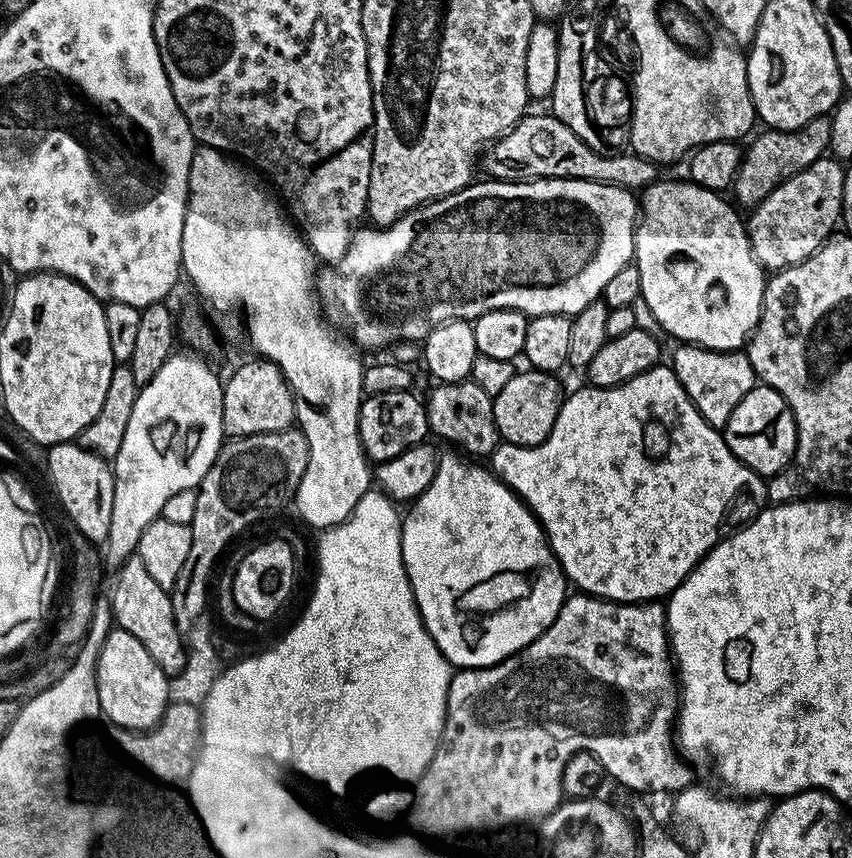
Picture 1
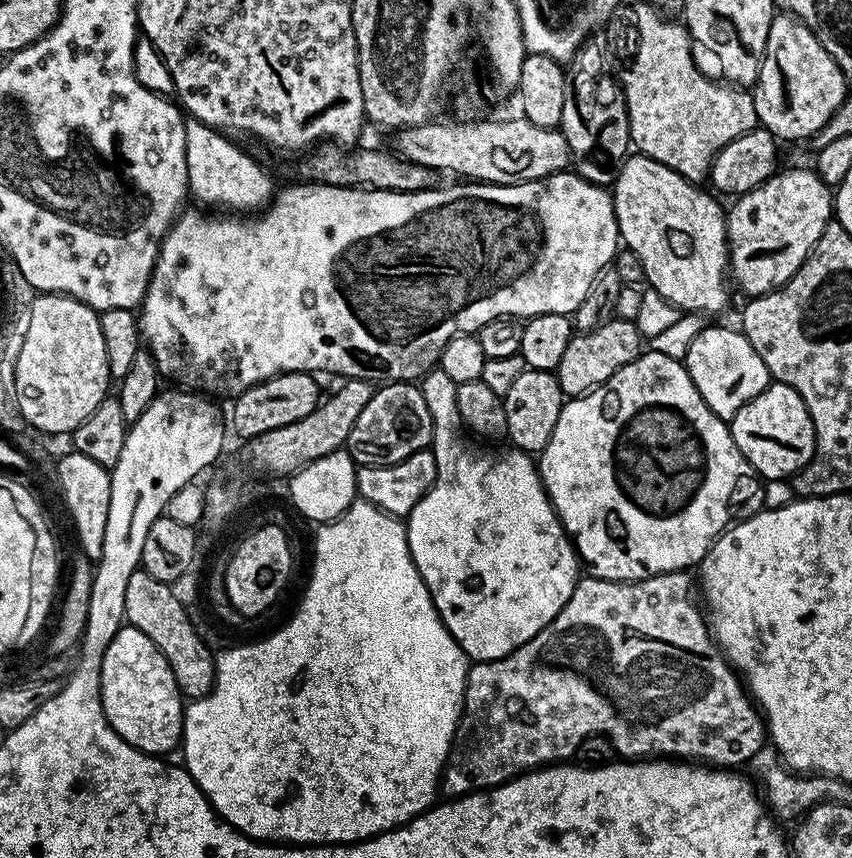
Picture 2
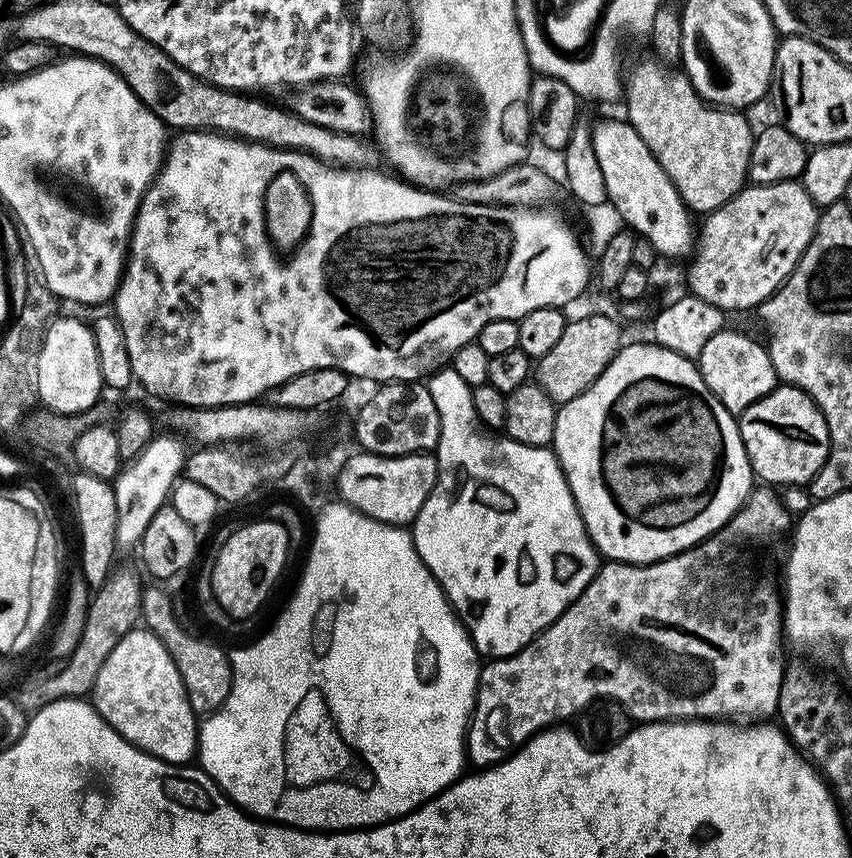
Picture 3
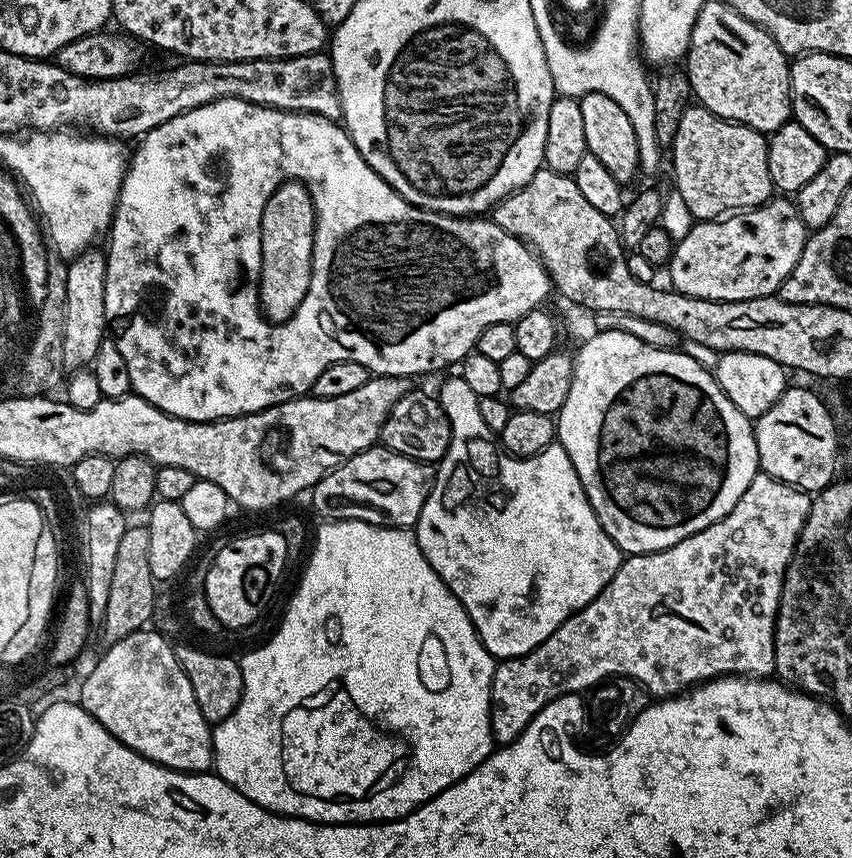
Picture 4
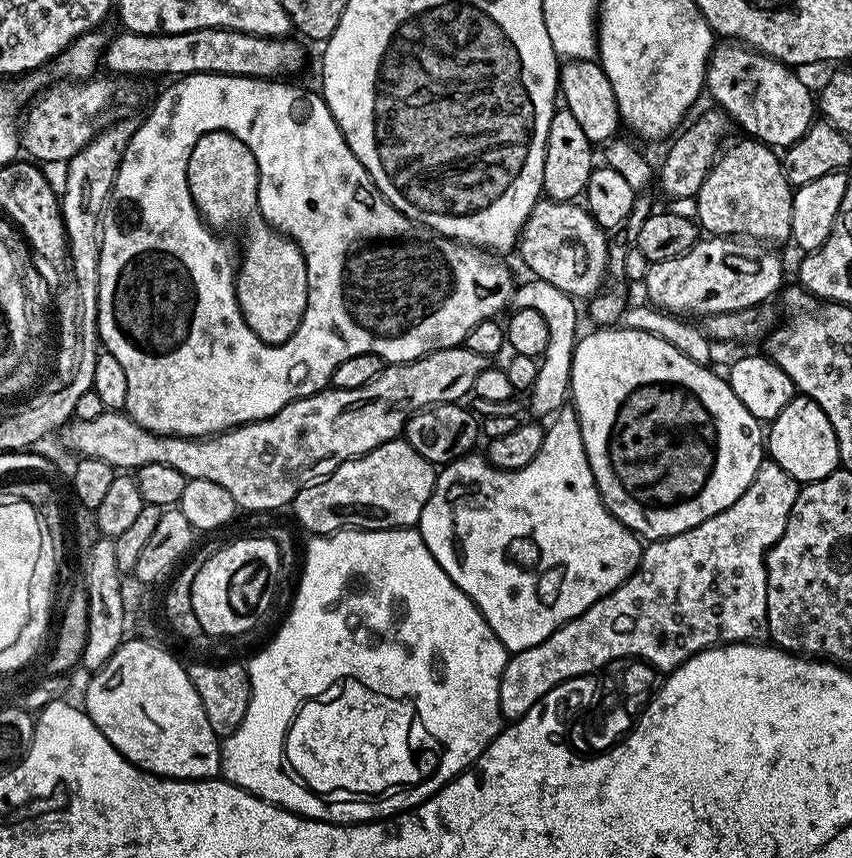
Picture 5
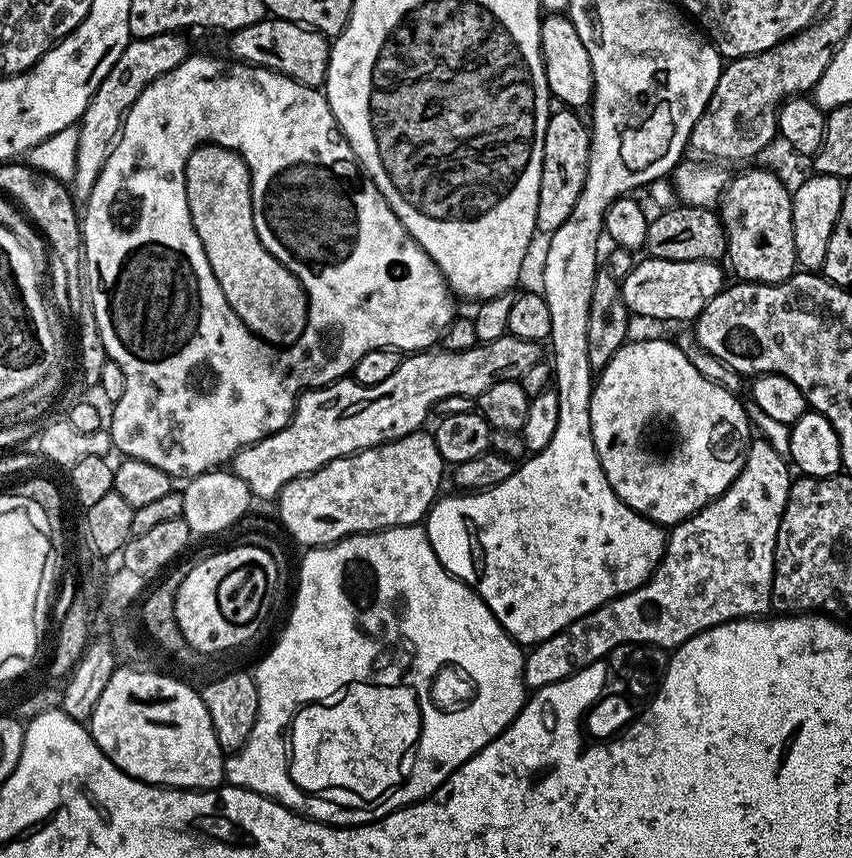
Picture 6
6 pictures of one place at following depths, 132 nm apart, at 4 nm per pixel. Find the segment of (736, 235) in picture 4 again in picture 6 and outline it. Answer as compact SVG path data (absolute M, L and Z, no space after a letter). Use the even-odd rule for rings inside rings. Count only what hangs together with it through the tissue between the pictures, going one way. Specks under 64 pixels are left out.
M637 259L630 274L620 281L622 302L626 302L633 317L645 316L648 320L695 321L696 315L726 286L724 272L714 260L678 262L677 260Z

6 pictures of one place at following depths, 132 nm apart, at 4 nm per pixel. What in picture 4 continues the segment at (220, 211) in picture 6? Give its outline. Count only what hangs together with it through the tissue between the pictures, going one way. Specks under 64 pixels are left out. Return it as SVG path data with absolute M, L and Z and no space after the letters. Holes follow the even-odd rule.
M287 180L267 201L260 222L260 307L273 324L283 324L302 306L312 273L316 212L303 181Z

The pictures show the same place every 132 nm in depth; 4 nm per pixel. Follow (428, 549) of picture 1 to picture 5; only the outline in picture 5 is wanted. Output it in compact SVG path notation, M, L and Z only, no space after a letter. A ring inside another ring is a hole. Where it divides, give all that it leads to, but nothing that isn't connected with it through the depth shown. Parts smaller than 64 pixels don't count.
M563 407L551 417L550 423L544 434L542 450L538 450L538 458L534 458L530 466L522 466L522 470L507 472L493 466L483 455L476 456L477 454L469 454L443 465L439 469L432 496L422 510L418 525L420 537L426 542L430 554L434 554L438 566L442 566L442 570L446 570L448 577L473 600L476 609L486 618L490 630L494 630L502 646L512 654L526 650L530 646L538 646L543 640L550 638L550 634L554 634L562 625L569 624L574 618L582 615L587 608L594 606L594 602L598 602L618 586L625 584L628 577L640 566L641 537L629 530L622 522L618 522L618 518L614 518L614 514L610 514L610 510L604 504L598 486L594 482L594 474L590 470L586 450L582 446L582 434L575 407Z

